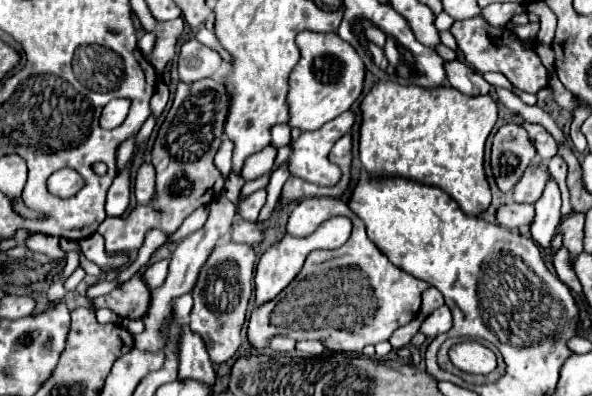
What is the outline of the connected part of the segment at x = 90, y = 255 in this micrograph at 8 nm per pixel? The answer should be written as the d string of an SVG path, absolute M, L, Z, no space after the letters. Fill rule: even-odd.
M96 232L84 240L80 240L80 248L82 248L82 254L86 260L98 264L102 270L106 268L112 268L112 270L120 270L124 268L128 262L130 262L130 256L124 254L124 252L118 252L118 254L108 254L104 250L104 238Z

